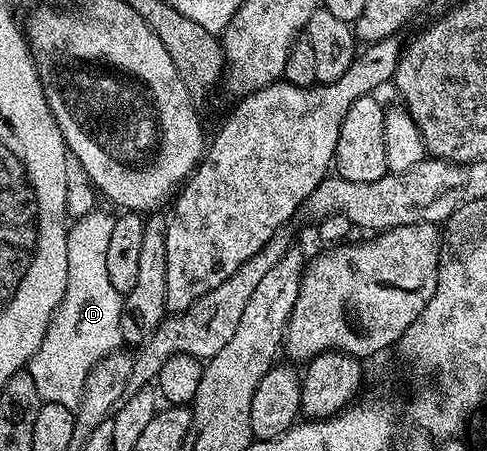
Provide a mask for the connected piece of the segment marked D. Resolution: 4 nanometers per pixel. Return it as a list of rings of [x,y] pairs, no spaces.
[[[100,212],[87,213],[68,230],[66,295],[52,314],[42,347],[34,351],[26,366],[34,379],[34,387],[38,387],[41,402],[58,403],[73,411],[80,405],[92,369],[122,345],[120,320],[124,299],[121,293],[114,291],[114,283],[110,283],[106,272],[106,251],[116,217]]]

